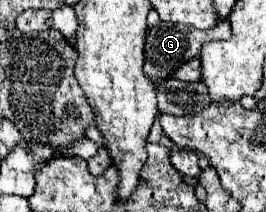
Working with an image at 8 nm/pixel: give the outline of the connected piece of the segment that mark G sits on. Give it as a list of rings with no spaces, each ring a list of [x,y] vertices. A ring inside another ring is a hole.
[[[219,20],[213,28],[209,30],[197,30],[191,26],[183,26],[183,24],[167,24],[161,22],[157,28],[149,28],[147,32],[147,44],[145,44],[145,74],[153,80],[159,82],[163,78],[169,78],[169,74],[173,70],[177,70],[181,64],[185,64],[187,60],[195,58],[201,50],[201,46],[209,40],[227,40],[231,38],[231,24],[229,20]]]

